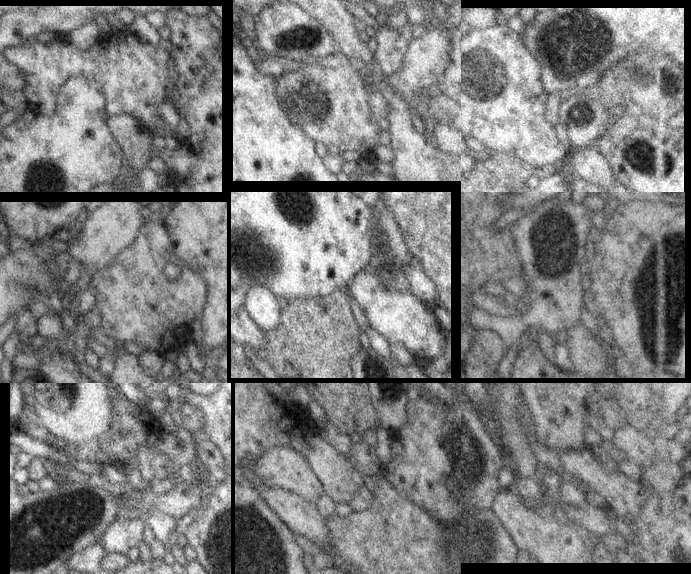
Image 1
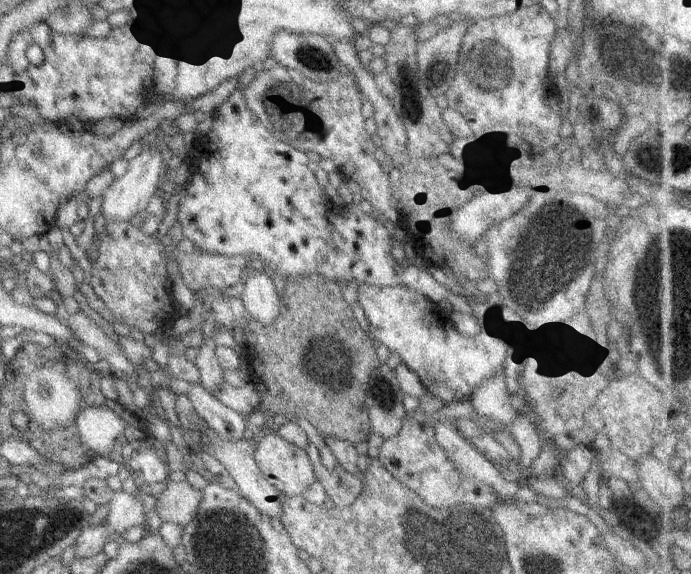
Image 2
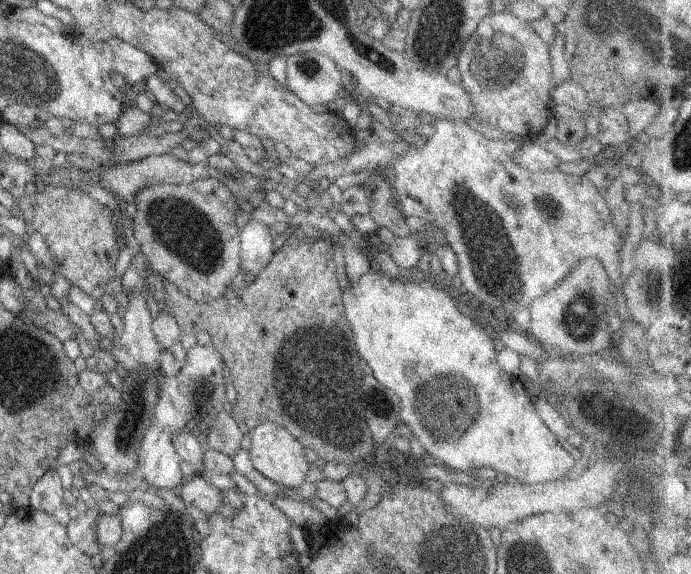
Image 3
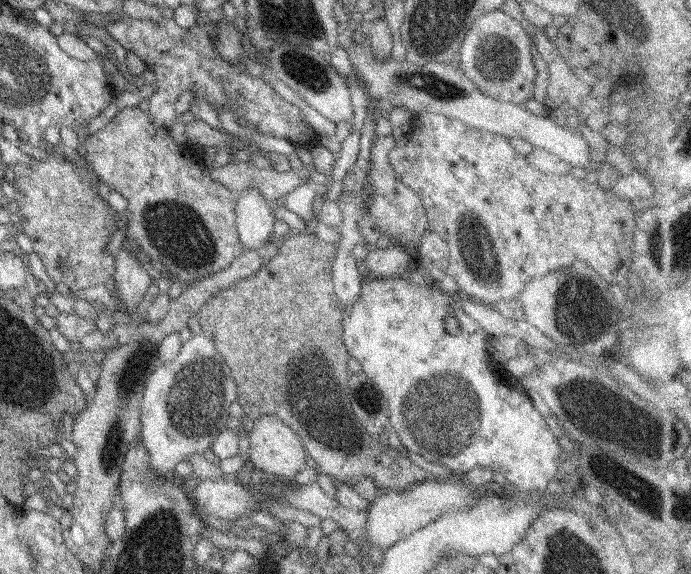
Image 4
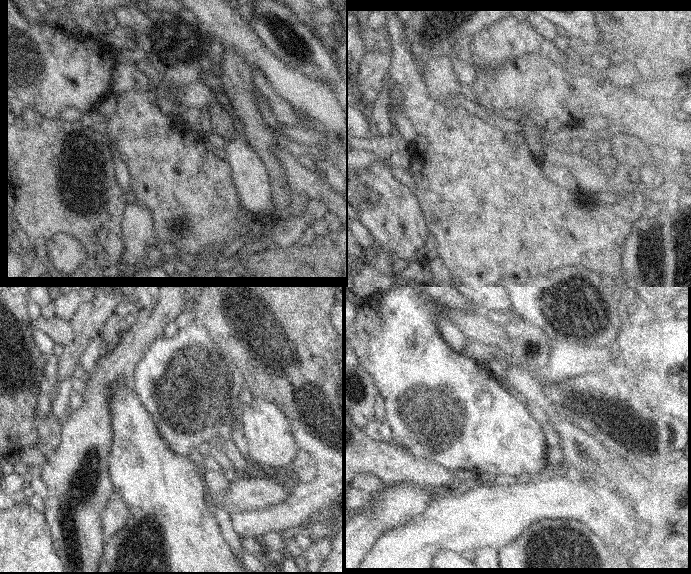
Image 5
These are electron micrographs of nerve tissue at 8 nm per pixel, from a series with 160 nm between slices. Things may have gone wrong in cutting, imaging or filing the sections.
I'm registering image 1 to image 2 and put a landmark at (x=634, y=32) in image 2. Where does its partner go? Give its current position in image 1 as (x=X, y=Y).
(x=627, y=40)

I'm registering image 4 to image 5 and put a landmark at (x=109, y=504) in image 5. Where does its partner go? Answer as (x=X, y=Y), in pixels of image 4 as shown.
(x=113, y=506)

